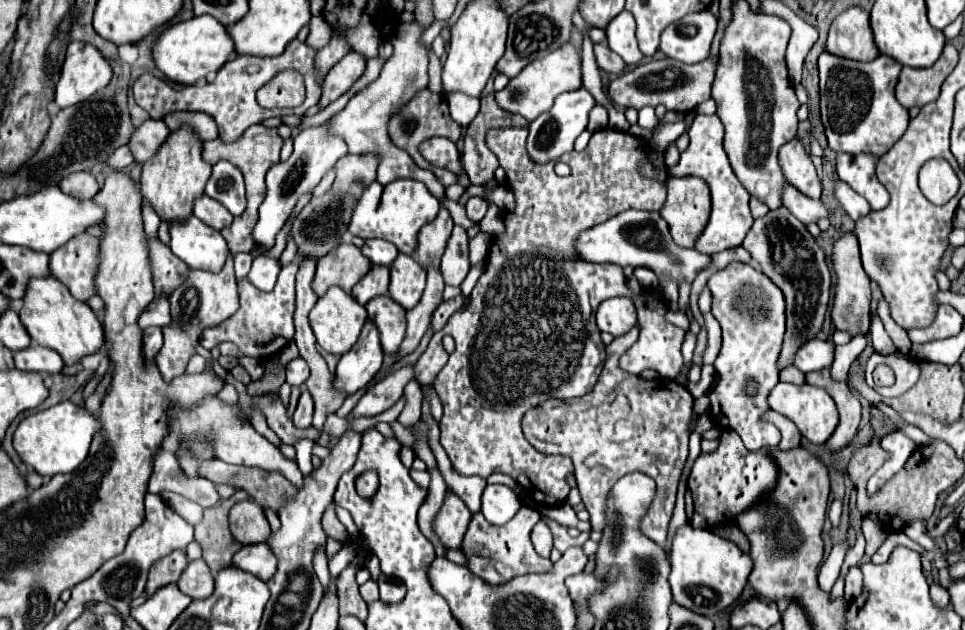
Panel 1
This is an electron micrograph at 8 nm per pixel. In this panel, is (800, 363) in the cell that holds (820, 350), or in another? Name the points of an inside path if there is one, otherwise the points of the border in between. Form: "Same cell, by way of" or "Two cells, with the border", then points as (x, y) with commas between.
Same cell, by way of (820, 352)

